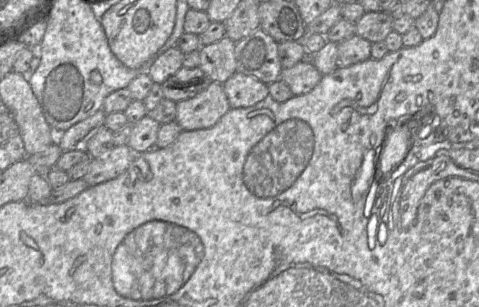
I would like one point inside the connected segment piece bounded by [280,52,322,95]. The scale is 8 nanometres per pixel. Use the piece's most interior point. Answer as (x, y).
(301, 78)

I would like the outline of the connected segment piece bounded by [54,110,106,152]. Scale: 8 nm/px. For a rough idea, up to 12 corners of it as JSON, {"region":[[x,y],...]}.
{"region":[[106,113],[71,126],[56,137],[63,152],[85,150],[89,140],[105,127]]}

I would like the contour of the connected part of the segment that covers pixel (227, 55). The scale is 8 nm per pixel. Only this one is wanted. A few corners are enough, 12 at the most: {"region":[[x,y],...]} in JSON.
{"region":[[235,41],[203,45],[199,68],[224,83],[236,72]]}

